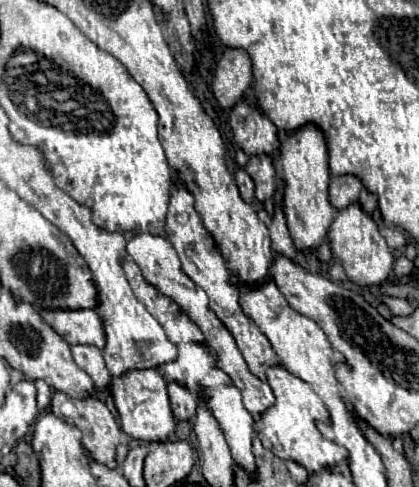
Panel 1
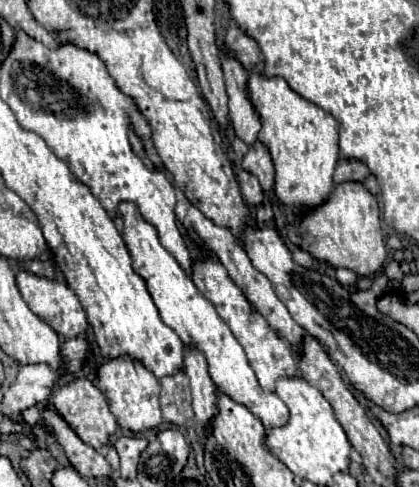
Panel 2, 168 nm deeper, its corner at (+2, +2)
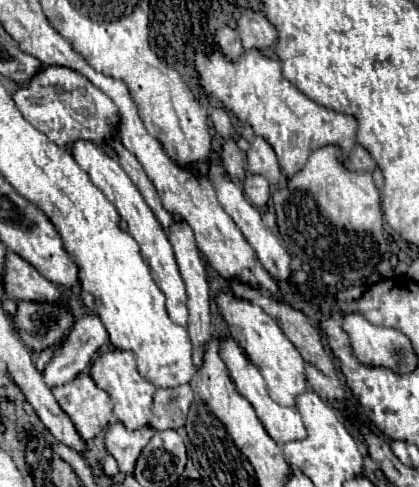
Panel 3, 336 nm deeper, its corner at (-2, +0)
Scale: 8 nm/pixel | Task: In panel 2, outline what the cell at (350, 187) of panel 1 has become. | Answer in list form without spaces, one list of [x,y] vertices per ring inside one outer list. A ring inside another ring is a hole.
[[[340,159],[334,171],[334,183],[344,181],[364,181],[370,175],[368,167],[356,159]]]

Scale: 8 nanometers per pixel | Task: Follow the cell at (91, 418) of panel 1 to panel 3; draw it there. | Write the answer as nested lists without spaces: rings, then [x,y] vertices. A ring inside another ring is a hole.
[[[82,373],[72,383],[52,389],[58,405],[68,413],[84,441],[94,439],[112,419],[112,401],[90,375]]]

